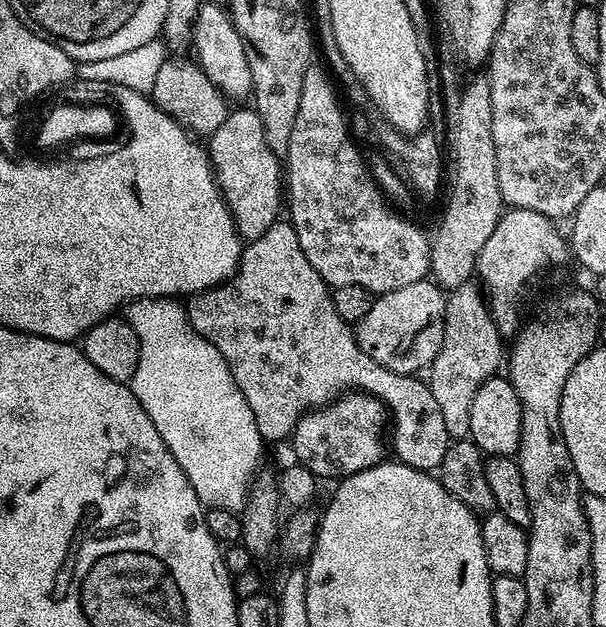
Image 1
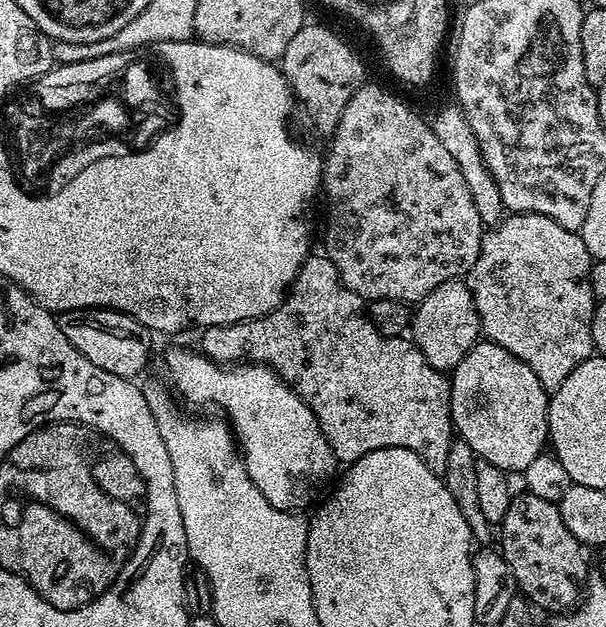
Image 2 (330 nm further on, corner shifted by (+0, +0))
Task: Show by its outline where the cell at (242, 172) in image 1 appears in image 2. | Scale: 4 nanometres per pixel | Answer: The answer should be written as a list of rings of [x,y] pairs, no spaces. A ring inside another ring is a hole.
[[[305,23],[304,28],[298,30],[298,34],[294,34],[290,46],[286,46],[286,54],[280,57],[278,67],[284,73],[293,97],[299,103],[300,100],[304,103],[304,108],[308,111],[313,126],[325,134],[336,131],[338,122],[342,118],[342,110],[346,110],[346,102],[350,102],[350,98],[354,98],[356,91],[366,83],[364,64],[360,61],[359,54],[334,29],[327,28],[324,24]]]

